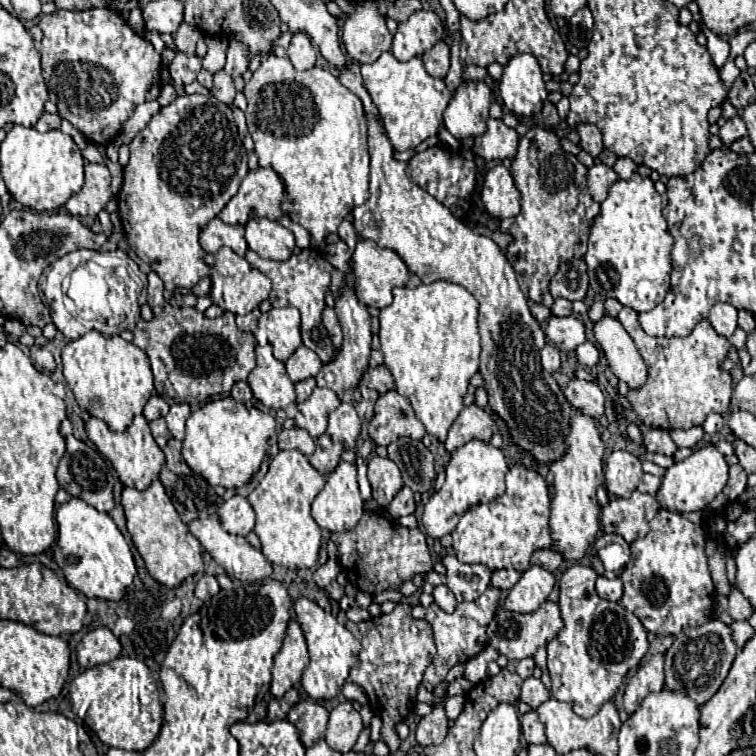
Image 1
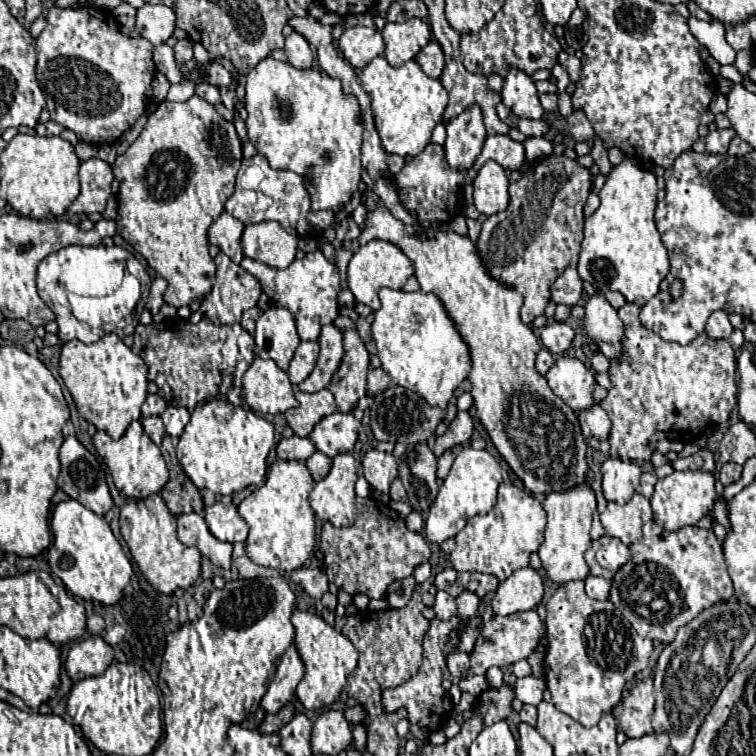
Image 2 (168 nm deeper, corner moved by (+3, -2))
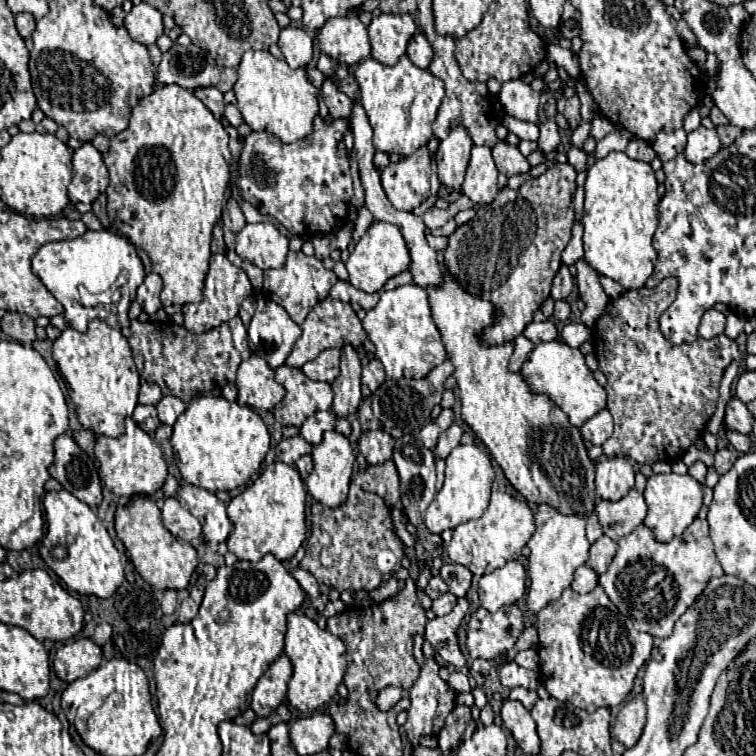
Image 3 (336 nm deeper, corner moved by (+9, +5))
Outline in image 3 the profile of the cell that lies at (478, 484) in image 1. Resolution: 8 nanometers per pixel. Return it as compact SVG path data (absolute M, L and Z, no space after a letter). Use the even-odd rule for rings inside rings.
M459 444L457 448L453 448L445 460L443 488L437 492L435 500L425 510L423 522L429 528L429 532L441 534L445 530L453 530L455 526L459 526L467 520L481 516L485 512L485 508L489 506L493 478L495 478L495 472L493 472L491 460L489 460L487 452L483 452L477 444L471 444L471 446Z

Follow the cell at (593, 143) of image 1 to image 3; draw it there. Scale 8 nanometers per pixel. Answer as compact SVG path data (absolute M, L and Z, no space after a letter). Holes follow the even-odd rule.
M573 96L573 98L569 98L569 100L567 100L565 110L563 110L563 116L565 116L565 120L569 122L571 130L575 130L575 128L581 124L581 114L579 114L579 98L577 98L577 96Z

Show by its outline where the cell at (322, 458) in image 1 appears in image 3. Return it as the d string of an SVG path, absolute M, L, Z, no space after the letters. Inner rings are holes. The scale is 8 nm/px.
M305 454L305 456L301 456L299 460L297 460L297 470L299 470L299 474L301 474L301 478L305 480L309 474L311 474L311 470L313 470L313 458L311 458L311 454Z

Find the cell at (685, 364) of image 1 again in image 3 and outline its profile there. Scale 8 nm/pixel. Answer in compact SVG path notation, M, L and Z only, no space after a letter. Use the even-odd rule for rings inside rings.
M669 276L655 288L625 290L617 300L607 304L605 316L597 320L593 328L593 346L599 362L599 370L605 374L607 384L607 410L615 420L615 432L603 442L607 456L629 456L639 464L655 464L659 460L675 462L683 452L695 444L705 432L705 424L717 408L719 384L725 368L739 358L735 340L725 334L715 338L697 338L693 344L671 344L663 338L659 329L659 317L673 303L677 294L677 278Z

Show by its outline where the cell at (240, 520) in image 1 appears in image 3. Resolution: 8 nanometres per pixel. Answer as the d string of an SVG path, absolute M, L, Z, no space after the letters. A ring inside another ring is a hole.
M183 484L181 502L201 522L203 540L211 544L219 544L219 542L225 542L233 532L233 522L227 516L227 506L213 492L191 484Z

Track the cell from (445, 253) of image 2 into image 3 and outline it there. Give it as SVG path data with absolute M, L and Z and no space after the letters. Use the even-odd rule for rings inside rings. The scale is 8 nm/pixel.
M443 266L441 284L427 286L427 296L433 312L433 320L445 340L445 348L449 348L449 360L455 366L453 376L457 378L459 398L461 398L461 416L463 420L473 428L477 438L487 446L495 462L505 472L507 480L515 486L519 494L531 504L543 504L549 502L561 512L581 512L587 516L587 512L595 506L595 466L591 464L587 456L587 448L583 444L583 436L577 426L573 426L567 418L567 414L547 396L541 392L533 392L529 382L523 378L521 372L511 372L509 358L513 354L513 342L505 344L487 344L483 342L481 334L497 324L499 320L499 308L483 300L479 296L469 294L461 282Z

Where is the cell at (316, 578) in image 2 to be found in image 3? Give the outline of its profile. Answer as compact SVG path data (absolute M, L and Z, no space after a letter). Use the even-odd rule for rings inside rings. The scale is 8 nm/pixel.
M289 568L289 574L299 582L299 586L311 596L311 598L317 598L319 596L319 584L315 580L315 576L303 568Z

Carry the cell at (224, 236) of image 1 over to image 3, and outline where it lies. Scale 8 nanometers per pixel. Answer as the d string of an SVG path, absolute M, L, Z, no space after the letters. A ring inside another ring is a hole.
M229 198L225 206L225 216L222 216L223 234L227 250L235 250L235 236L245 226L245 216L235 198Z

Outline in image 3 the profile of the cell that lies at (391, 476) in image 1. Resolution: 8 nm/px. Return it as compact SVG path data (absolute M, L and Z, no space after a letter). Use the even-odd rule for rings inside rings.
M383 430L363 432L363 436L359 438L359 452L363 454L363 458L367 460L369 466L383 464L383 462L391 460L393 438L389 434L385 434Z

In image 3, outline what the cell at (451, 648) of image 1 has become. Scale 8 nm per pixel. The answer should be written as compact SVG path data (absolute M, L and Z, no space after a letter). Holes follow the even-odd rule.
M415 634L413 640L415 640L415 648L413 648L413 650L415 650L415 660L417 660L417 664L421 666L421 674L419 674L419 678L415 680L415 684L413 684L411 688L407 688L407 692L403 692L403 696L411 700L411 708L407 710L405 732L407 732L409 742L411 742L413 746L417 746L417 744L419 744L419 736L425 736L425 734L427 734L427 736L437 736L439 730L445 726L445 718L447 718L447 714L449 714L449 712L453 710L453 706L455 706L455 694L449 692L447 682L443 682L443 680L439 678L439 666L437 666L437 662L423 656L421 646L423 646L425 638L423 638L421 634Z

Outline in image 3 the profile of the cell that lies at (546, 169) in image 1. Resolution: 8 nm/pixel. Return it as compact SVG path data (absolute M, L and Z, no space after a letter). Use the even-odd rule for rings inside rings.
M555 162L551 168L547 168L545 174L527 180L519 190L511 190L509 186L501 188L497 198L489 206L481 206L471 222L459 226L449 236L449 246L445 250L445 266L449 268L449 272L453 272L453 276L457 276L461 284L465 284L467 292L491 300L501 308L503 318L499 318L499 322L493 328L487 328L483 332L485 342L503 344L519 336L525 330L525 326L533 320L533 314L549 296L551 280L557 274L557 268L561 266L561 254L571 238L571 226L575 220L573 210L575 178L577 170L569 162L565 164Z

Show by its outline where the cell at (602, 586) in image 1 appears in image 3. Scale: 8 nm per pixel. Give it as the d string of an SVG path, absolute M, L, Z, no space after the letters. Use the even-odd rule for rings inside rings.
M579 566L575 570L575 580L571 582L571 588L579 594L587 594L597 586L597 572L593 572L593 568L589 566Z

